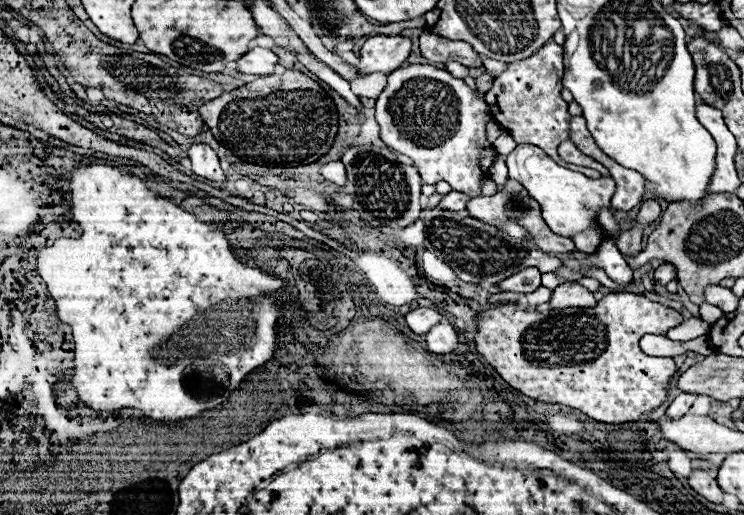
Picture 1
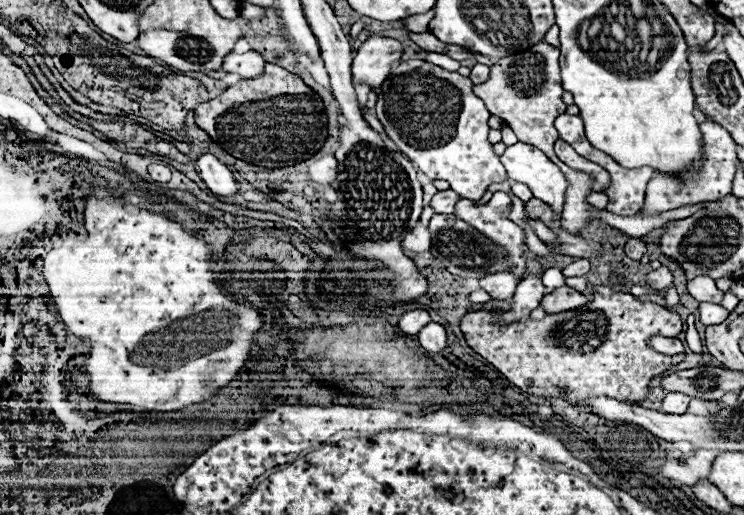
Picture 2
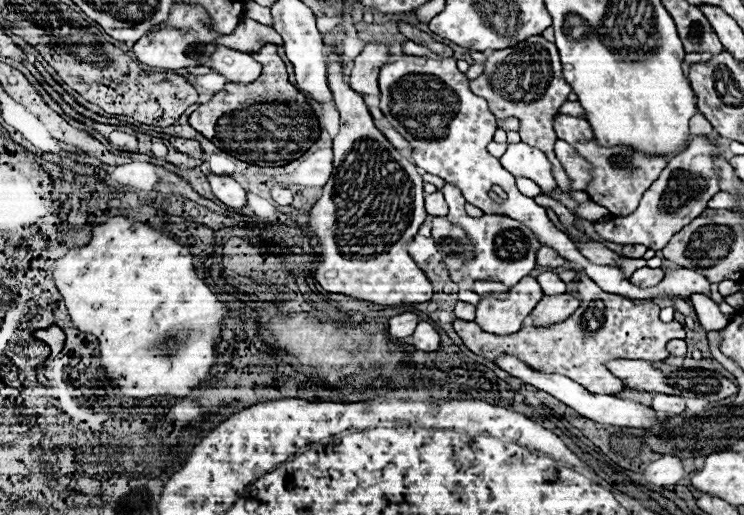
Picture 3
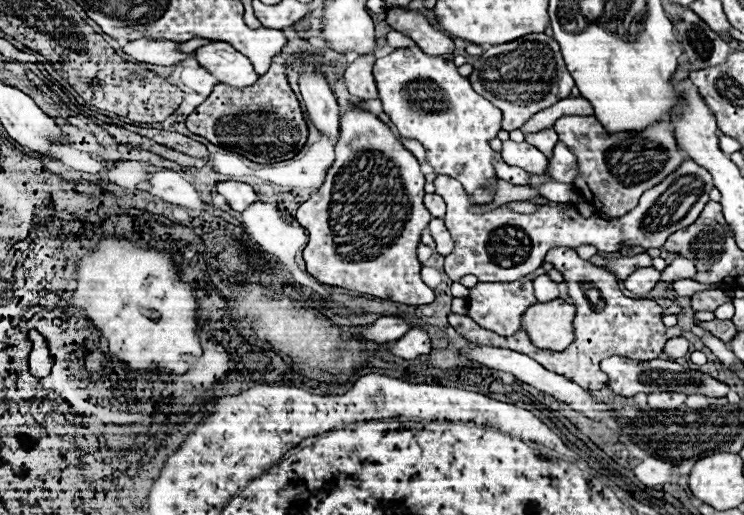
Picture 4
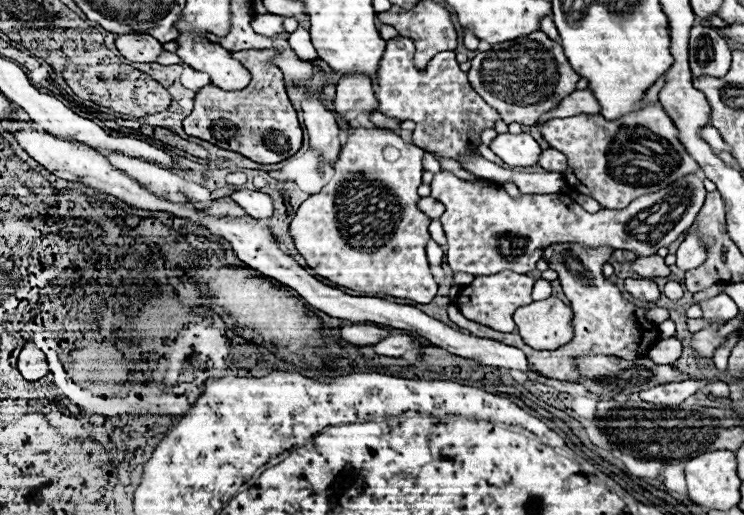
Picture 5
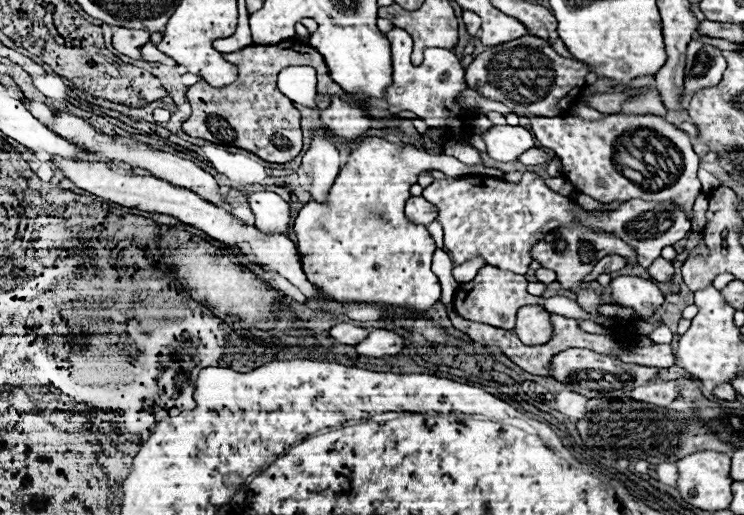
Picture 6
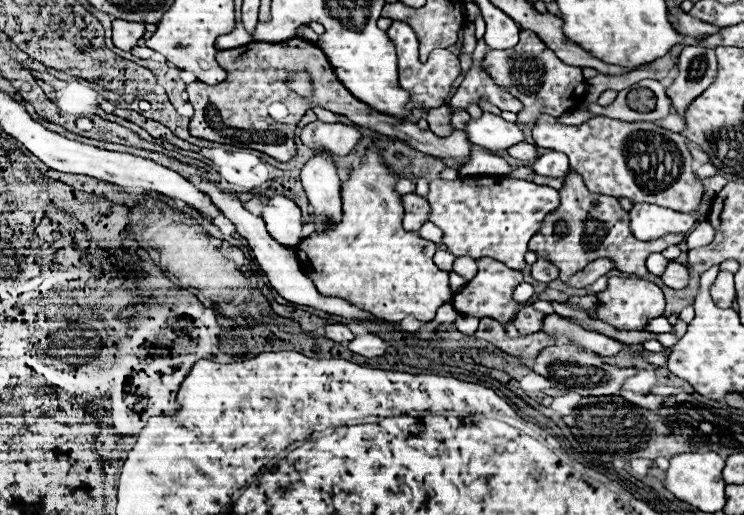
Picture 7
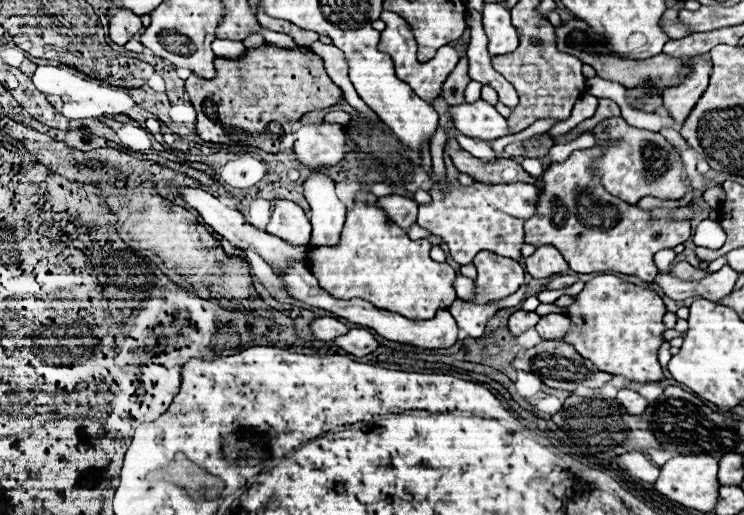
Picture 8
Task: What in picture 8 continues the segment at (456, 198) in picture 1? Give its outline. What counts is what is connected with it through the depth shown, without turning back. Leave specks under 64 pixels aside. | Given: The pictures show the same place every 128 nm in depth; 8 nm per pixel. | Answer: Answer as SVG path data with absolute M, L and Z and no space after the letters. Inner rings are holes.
M390 194L390 196L380 196L376 200L378 208L384 208L386 216L396 222L400 228L408 228L410 224L416 222L416 212L418 212L418 204L412 198L404 198L398 194Z

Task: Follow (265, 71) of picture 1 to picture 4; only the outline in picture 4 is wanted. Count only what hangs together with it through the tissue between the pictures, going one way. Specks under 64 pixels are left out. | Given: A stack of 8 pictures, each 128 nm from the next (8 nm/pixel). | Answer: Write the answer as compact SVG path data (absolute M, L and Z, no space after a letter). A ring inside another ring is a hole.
M210 42L206 46L200 46L194 56L202 68L218 78L220 84L246 88L258 80L258 74L254 72L250 60L244 54L236 52L230 44Z

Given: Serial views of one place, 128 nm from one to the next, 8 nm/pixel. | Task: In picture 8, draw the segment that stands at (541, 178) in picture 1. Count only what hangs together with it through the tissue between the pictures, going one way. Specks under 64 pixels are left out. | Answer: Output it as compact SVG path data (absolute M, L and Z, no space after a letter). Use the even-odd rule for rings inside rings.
M486 100L448 106L448 114L454 120L456 130L470 138L480 138L480 140L490 142L490 140L508 136L506 120Z

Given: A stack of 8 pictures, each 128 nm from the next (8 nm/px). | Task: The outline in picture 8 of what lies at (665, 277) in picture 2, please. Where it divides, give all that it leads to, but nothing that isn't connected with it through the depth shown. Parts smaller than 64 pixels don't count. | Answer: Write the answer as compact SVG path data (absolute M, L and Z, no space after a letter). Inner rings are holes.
M600 274L588 280L584 290L574 296L574 304L568 306L568 318L574 328L562 340L572 344L600 372L624 376L638 384L660 382L664 374L658 364L658 348L664 342L664 314L666 306L656 292L624 282L614 274Z

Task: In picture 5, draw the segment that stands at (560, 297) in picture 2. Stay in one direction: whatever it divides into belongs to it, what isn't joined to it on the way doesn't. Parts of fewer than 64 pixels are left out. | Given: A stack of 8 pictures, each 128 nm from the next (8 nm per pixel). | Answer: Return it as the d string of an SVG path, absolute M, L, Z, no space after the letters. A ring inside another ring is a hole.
M554 296L520 306L514 312L518 334L534 350L552 350L568 342L572 338L570 320L572 308Z

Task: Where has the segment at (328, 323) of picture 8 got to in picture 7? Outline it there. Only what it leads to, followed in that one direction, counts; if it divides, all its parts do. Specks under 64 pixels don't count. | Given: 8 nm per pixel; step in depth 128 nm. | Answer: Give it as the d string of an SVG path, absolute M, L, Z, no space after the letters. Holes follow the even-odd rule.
M328 324L324 330L326 330L326 338L330 338L334 342L348 342L354 336L350 332L350 328L348 326L342 326L342 324Z

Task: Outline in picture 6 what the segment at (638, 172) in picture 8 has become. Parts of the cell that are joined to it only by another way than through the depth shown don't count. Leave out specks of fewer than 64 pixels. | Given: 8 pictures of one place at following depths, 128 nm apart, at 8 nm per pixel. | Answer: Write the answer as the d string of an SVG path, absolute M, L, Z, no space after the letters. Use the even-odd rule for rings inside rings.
M610 114L600 120L582 120L576 116L530 116L530 126L534 138L562 160L562 176L568 178L582 194L588 194L602 204L610 204L616 200L626 202L632 198L672 202L680 206L688 214L688 218L694 218L694 200L702 192L702 184L696 176L700 158L692 150L688 134L666 122L666 118L652 114ZM622 152L628 152L648 164L648 176L644 184L628 180L618 170L616 156Z

